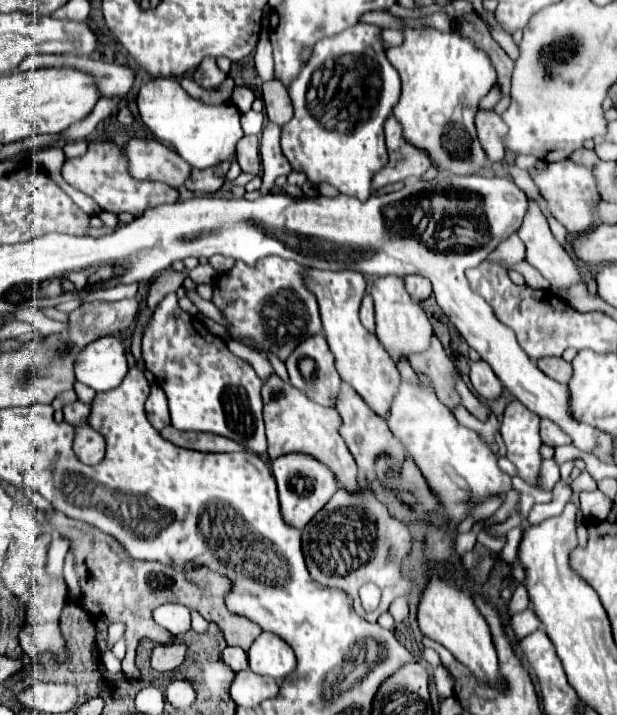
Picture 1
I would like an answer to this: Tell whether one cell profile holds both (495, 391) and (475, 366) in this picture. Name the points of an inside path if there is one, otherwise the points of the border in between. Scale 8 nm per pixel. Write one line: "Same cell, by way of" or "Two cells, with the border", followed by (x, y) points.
Same cell, by way of (493, 387)

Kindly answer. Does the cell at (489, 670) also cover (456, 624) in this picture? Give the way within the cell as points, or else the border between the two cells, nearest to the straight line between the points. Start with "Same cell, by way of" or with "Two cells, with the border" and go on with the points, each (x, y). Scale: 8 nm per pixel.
Same cell, by way of (487, 667)

